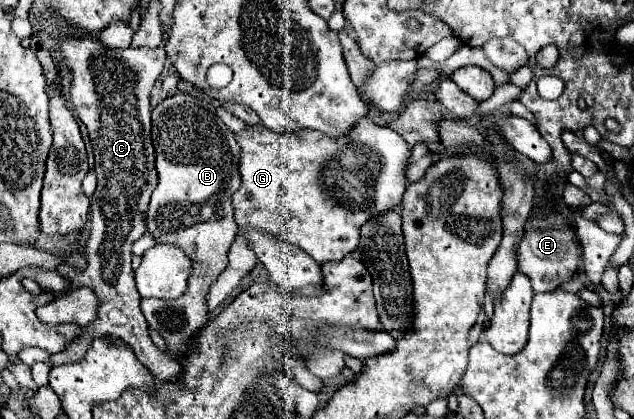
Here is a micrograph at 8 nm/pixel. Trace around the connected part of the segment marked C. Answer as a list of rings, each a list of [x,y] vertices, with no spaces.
[[[87,36],[87,38],[61,38],[61,46],[59,46],[65,64],[71,68],[73,72],[73,84],[71,84],[71,102],[73,108],[77,112],[77,116],[81,118],[81,122],[87,126],[89,130],[89,138],[91,138],[91,146],[95,152],[95,174],[97,174],[97,190],[91,196],[91,234],[89,240],[85,244],[85,254],[89,260],[89,266],[77,274],[75,278],[71,276],[71,280],[75,282],[75,286],[87,286],[91,288],[97,296],[99,296],[99,308],[97,308],[97,320],[93,320],[87,326],[87,332],[73,340],[69,344],[67,350],[57,352],[51,356],[51,364],[63,364],[63,362],[73,362],[79,360],[87,346],[93,342],[93,338],[103,338],[103,336],[117,336],[123,342],[127,342],[135,356],[139,358],[141,364],[145,364],[149,368],[149,372],[157,378],[157,380],[179,380],[183,366],[179,364],[177,356],[171,352],[163,352],[159,350],[147,332],[147,320],[141,314],[139,302],[141,296],[135,288],[135,272],[131,268],[131,244],[141,238],[147,232],[147,224],[145,224],[145,216],[147,216],[147,208],[149,208],[149,198],[157,186],[157,170],[155,170],[155,150],[151,144],[151,104],[149,104],[149,96],[153,90],[155,80],[159,78],[159,74],[165,68],[165,48],[123,48],[123,50],[113,50],[113,48],[105,48],[101,42],[97,42],[95,38]]]

